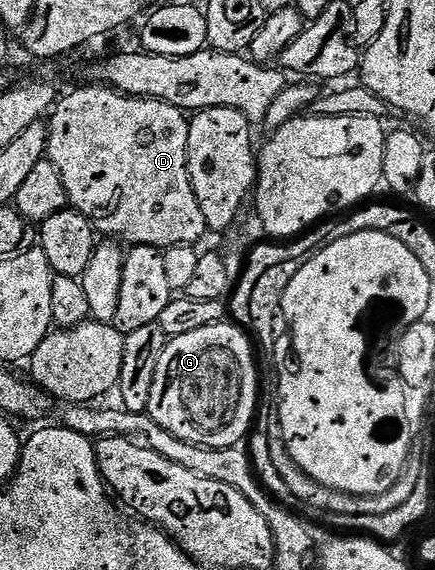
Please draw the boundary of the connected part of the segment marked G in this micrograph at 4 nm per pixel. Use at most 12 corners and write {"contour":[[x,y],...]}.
{"contour":[[233,321],[170,338],[147,414],[183,442],[236,448],[259,411]]}

